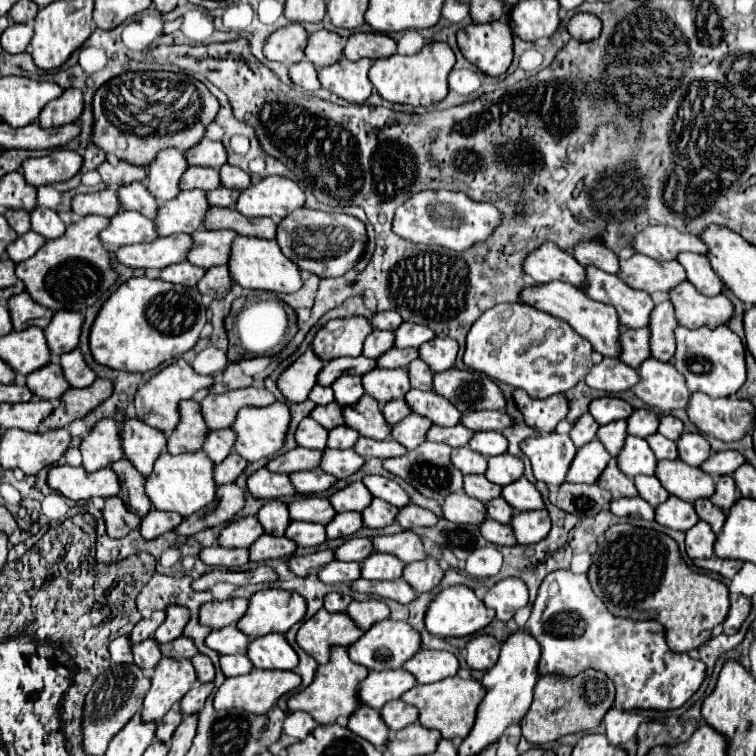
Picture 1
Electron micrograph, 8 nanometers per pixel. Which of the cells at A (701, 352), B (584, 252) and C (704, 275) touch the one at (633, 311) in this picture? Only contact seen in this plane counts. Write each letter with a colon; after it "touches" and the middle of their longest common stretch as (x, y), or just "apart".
A: apart
B: touches (601, 269)
C: apart

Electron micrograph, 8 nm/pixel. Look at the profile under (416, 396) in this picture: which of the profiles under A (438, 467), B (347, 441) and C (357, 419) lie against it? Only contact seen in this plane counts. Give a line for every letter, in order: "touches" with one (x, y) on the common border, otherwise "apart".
A: apart
B: apart
C: apart

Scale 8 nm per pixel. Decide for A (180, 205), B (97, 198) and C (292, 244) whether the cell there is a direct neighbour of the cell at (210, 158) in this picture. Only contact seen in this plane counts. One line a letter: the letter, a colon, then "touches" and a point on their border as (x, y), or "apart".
A: apart
B: apart
C: apart

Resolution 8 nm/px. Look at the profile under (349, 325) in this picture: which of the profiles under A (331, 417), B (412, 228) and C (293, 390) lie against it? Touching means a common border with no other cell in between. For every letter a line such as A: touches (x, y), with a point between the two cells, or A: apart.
A: apart
B: apart
C: touches (317, 355)

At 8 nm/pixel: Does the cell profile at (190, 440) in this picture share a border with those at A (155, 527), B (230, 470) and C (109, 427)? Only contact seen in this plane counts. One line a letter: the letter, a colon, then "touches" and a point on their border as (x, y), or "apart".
A: apart
B: apart
C: apart

